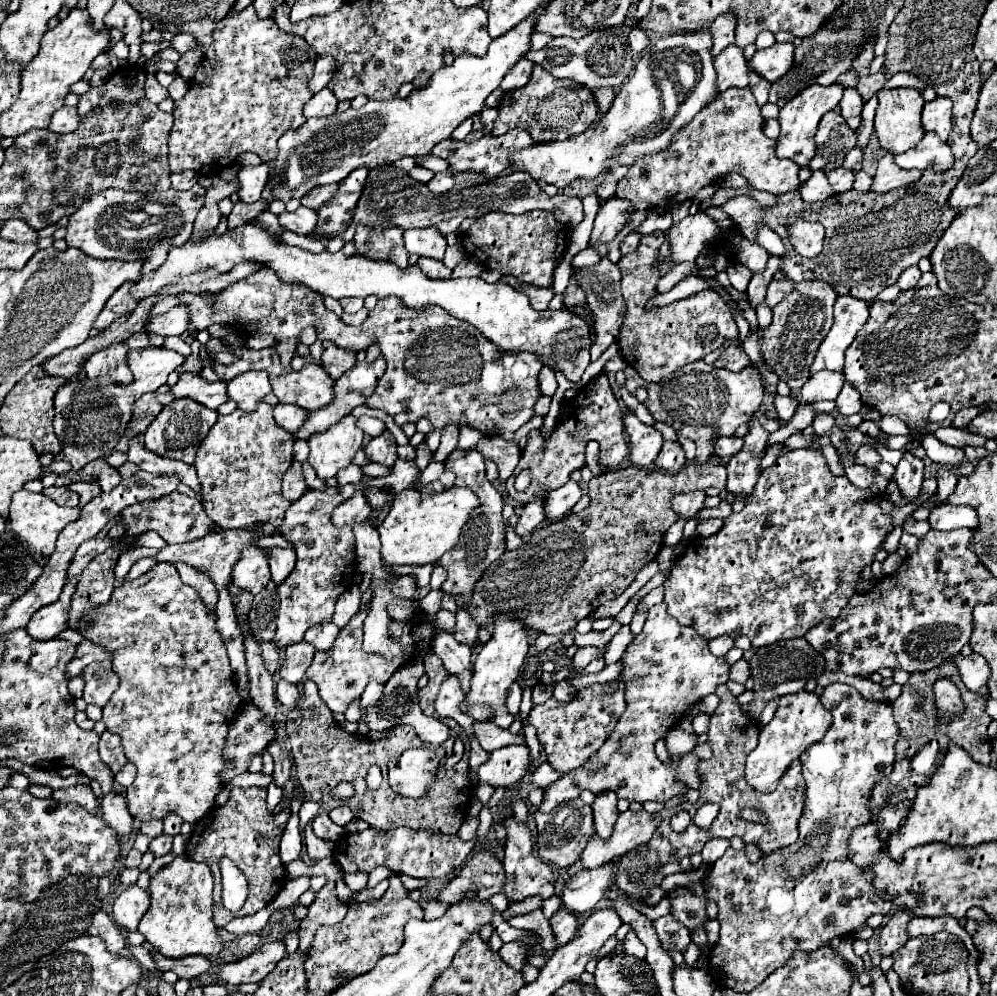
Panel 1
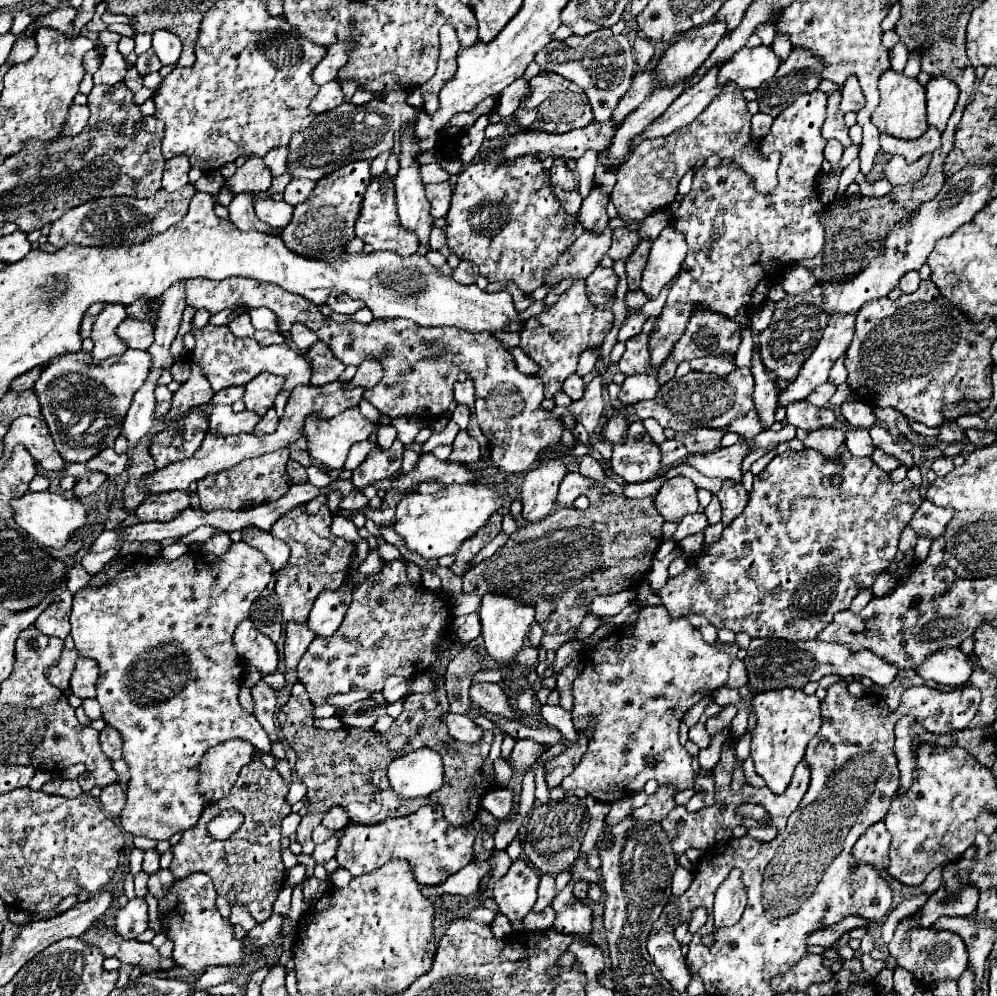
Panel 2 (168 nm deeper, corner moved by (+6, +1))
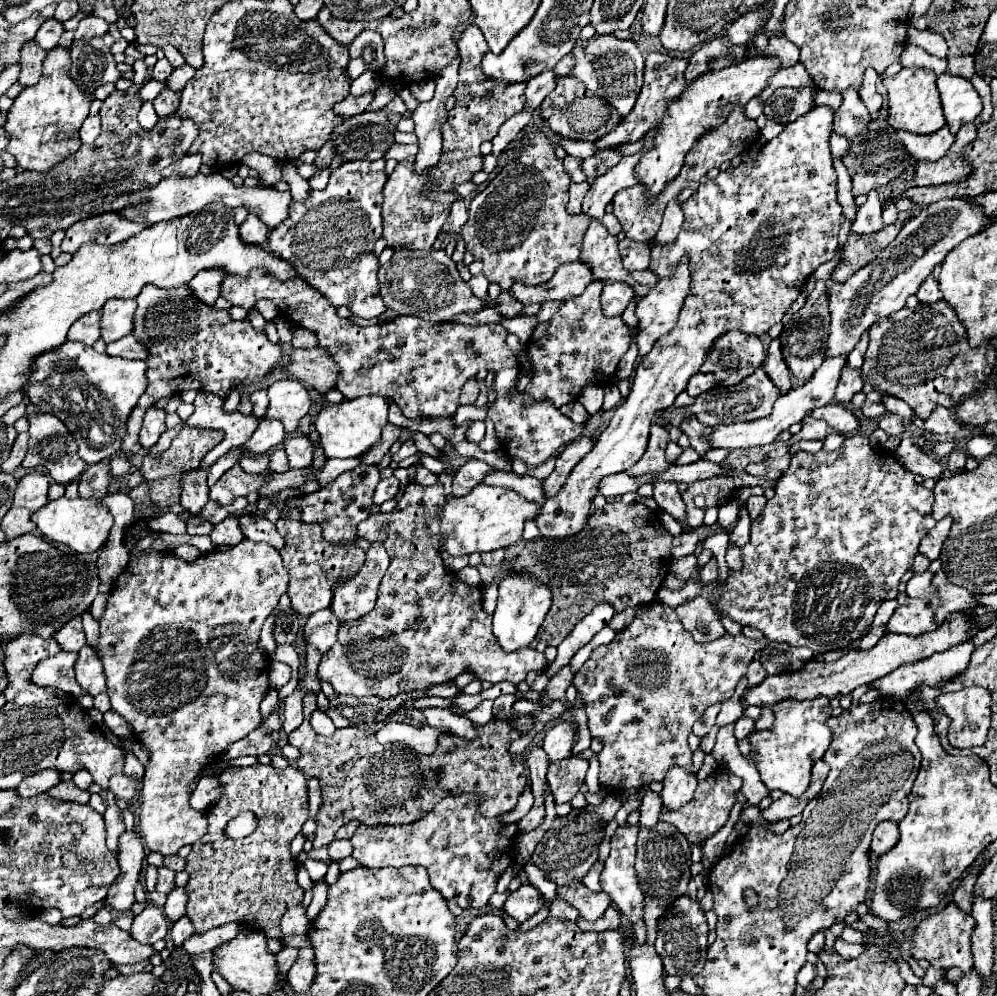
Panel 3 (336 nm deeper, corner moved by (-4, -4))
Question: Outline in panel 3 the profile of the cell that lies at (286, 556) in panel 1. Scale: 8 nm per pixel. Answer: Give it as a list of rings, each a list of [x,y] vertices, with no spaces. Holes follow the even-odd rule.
[[[244,514],[240,518],[240,528],[244,532],[244,536],[252,542],[266,542],[270,546],[274,546],[276,550],[282,550],[282,536],[278,534],[278,530],[274,528],[274,524],[266,518],[252,518],[252,514]]]

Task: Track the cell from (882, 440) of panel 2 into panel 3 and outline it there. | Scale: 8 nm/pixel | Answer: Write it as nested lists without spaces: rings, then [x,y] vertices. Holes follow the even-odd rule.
[[[888,414],[888,416],[884,416],[884,418],[878,422],[878,428],[882,428],[888,438],[900,440],[900,438],[902,438],[902,432],[904,432],[904,422],[902,422],[900,416]]]

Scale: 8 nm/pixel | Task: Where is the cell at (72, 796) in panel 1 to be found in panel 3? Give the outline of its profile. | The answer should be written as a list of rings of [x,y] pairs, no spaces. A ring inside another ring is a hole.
[[[72,780],[70,782],[60,782],[58,786],[50,788],[48,794],[52,798],[68,800],[68,802],[78,802],[78,804],[88,804],[88,800],[90,800],[90,792],[88,790],[80,790]]]

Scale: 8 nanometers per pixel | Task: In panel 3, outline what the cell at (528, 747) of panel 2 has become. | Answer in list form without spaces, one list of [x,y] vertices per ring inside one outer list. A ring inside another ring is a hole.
[[[562,722],[562,724],[552,726],[546,732],[546,738],[544,738],[544,744],[542,744],[548,760],[558,762],[558,760],[570,758],[572,746],[574,746],[574,736],[576,736],[576,730],[570,722]]]

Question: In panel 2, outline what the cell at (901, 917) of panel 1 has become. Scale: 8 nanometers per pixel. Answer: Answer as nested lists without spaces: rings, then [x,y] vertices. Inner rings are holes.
[[[966,885],[958,893],[950,893],[950,895],[946,895],[946,889],[940,887],[938,891],[932,893],[930,901],[920,909],[922,913],[920,921],[924,923],[924,927],[932,927],[932,923],[936,923],[942,915],[972,917],[972,913],[976,911],[978,895],[980,891],[974,885]]]

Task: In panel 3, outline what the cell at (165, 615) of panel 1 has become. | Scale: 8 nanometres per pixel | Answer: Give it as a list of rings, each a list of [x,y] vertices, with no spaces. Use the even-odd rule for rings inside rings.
[[[246,538],[238,546],[226,550],[226,552],[208,552],[208,554],[202,554],[200,558],[196,558],[194,562],[186,562],[186,560],[174,556],[173,553],[164,554],[164,552],[156,552],[156,554],[148,554],[148,556],[130,556],[126,570],[114,582],[110,598],[106,602],[106,610],[100,618],[98,648],[94,648],[94,650],[100,656],[102,666],[104,666],[104,676],[106,676],[106,686],[108,686],[112,710],[118,712],[120,716],[124,716],[128,720],[128,724],[132,724],[136,738],[148,750],[146,774],[142,780],[142,804],[140,804],[138,834],[142,836],[142,840],[146,842],[146,846],[150,850],[156,850],[164,856],[176,854],[182,846],[198,842],[200,836],[206,832],[206,814],[190,808],[190,784],[210,764],[210,760],[214,756],[220,756],[222,752],[226,752],[226,748],[232,742],[244,738],[246,734],[256,730],[262,722],[260,700],[268,690],[268,668],[270,668],[270,664],[258,648],[258,634],[260,634],[264,620],[278,606],[278,600],[286,592],[286,588],[288,588],[288,572],[282,564],[278,550],[274,550],[272,546],[262,544],[262,542],[250,542]]]

